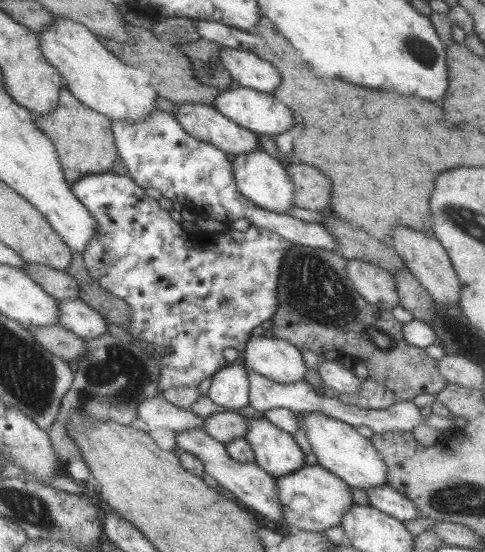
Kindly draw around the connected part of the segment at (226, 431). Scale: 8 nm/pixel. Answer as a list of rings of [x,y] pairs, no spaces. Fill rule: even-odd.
[[[214,413],[204,419],[203,431],[212,439],[226,445],[229,441],[242,438],[248,429],[248,419],[236,413]]]

